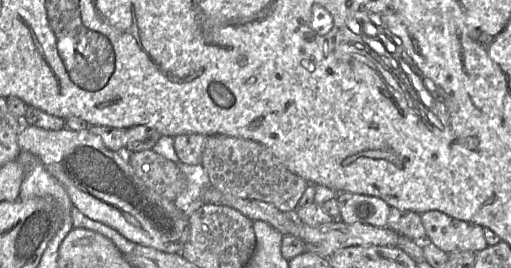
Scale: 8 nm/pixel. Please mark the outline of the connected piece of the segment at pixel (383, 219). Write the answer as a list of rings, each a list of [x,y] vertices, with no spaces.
[[[343,192],[338,193],[336,199],[341,221],[348,224],[361,223],[382,228],[387,226],[391,207],[381,198]]]

